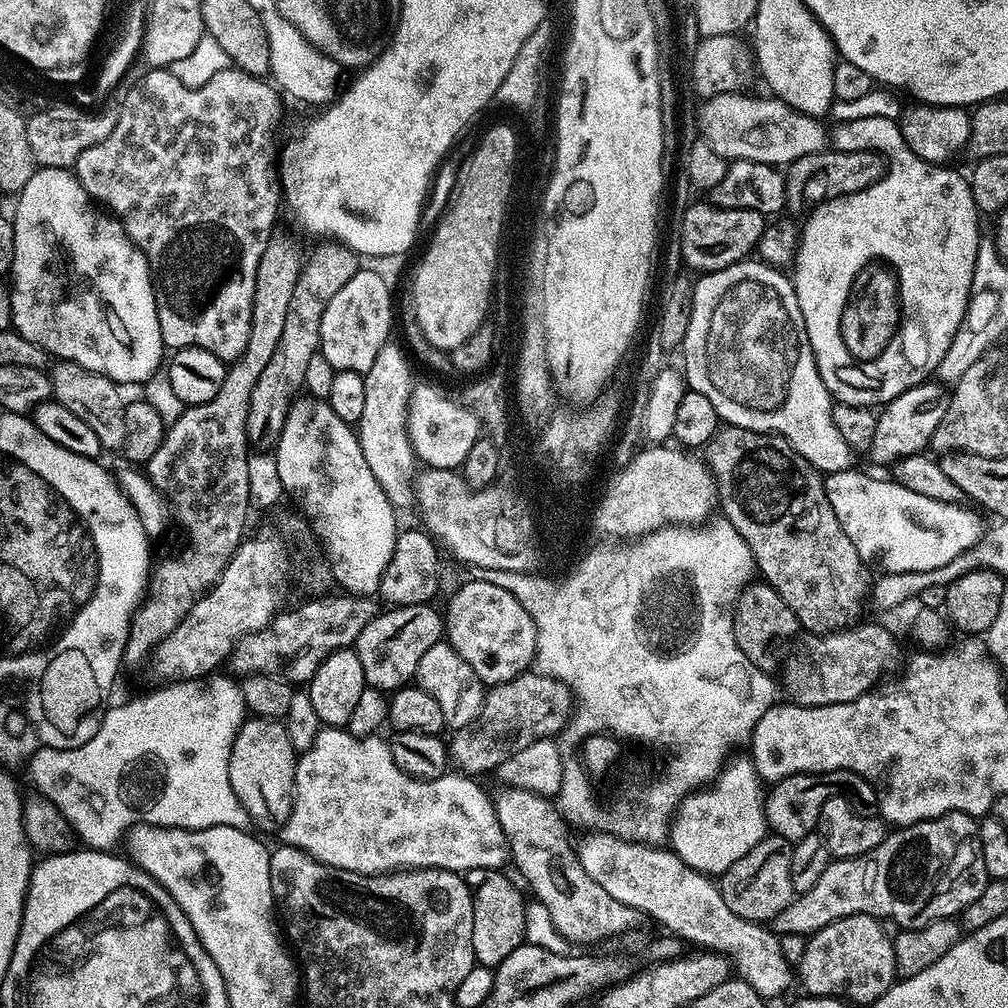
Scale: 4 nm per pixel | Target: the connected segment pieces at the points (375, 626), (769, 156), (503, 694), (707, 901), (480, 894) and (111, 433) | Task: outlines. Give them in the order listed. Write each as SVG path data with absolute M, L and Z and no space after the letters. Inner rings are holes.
M431 603L389 607L377 611L376 617L362 626L362 634L358 634L354 650L358 654L358 662L362 662L367 687L378 688L388 694L413 683L422 654L426 654L430 646L441 643L444 636L444 617L432 607Z
M743 91L707 97L700 108L699 135L714 154L722 154L729 162L753 160L773 166L787 166L806 154L825 151L821 121L800 113L777 98L759 100L744 96Z
M529 670L522 675L515 676L508 683L491 685L484 694L482 710L474 722L470 722L465 728L455 729L453 740L450 740L450 760L456 764L461 773L477 774L476 772L495 773L497 766L506 762L518 750L526 750L530 742L535 740L547 740L563 732L564 725L574 707L574 698L568 687L552 676Z
M591 833L586 838L577 849L579 860L586 874L612 898L649 915L687 943L694 942L697 947L729 956L737 977L754 987L765 1000L778 997L795 983L796 976L782 952L780 936L763 923L734 914L723 901L717 883L686 866L675 852L626 842L614 835Z
M479 868L466 873L469 885L475 886L472 905L474 906L474 954L477 965L491 968L500 967L513 950L522 943L524 939L524 927L526 926L526 899L504 877L503 871L495 868Z
M61 358L53 368L50 368L52 382L52 396L66 410L78 414L94 434L98 434L101 449L123 449L126 432L126 418L124 417L125 397L120 397L121 389L116 381L101 372L93 372L91 367L85 366L75 360Z

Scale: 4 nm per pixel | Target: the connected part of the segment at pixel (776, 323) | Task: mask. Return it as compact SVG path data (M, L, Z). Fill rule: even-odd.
M749 258L738 261L734 266L726 266L726 270L705 272L693 283L690 326L686 330L686 338L682 345L682 353L684 352L684 364L682 363L684 378L687 387L691 391L698 394L706 394L706 399L713 404L714 410L725 425L733 428L754 430L755 432L775 432L777 436L785 436L794 446L794 450L798 454L802 454L802 458L806 458L812 463L821 474L846 471L853 467L854 462L852 462L852 459L854 459L854 453L846 442L846 438L842 438L842 434L838 434L838 426L834 426L834 418L832 417L834 397L820 377L820 371L810 346L810 338L806 334L806 322L802 318L802 310L798 306L796 288L792 284L791 279L784 275L785 273L781 269L774 268L771 264L765 264L756 258Z

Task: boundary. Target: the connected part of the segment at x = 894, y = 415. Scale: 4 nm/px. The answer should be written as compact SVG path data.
M925 382L898 394L890 403L879 409L874 426L874 442L870 442L867 455L876 464L891 466L897 460L924 452L932 443L932 435L946 414L949 393L939 382Z

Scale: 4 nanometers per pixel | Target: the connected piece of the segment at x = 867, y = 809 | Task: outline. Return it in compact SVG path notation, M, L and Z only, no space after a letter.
M803 772L787 776L775 781L767 789L764 801L764 819L768 821L769 829L775 835L786 838L790 842L801 840L804 836L813 835L814 829L820 822L822 802L826 802L835 796L846 798L850 806L858 814L863 816L877 815L880 803L876 797L876 786L866 778L862 778L853 772Z

